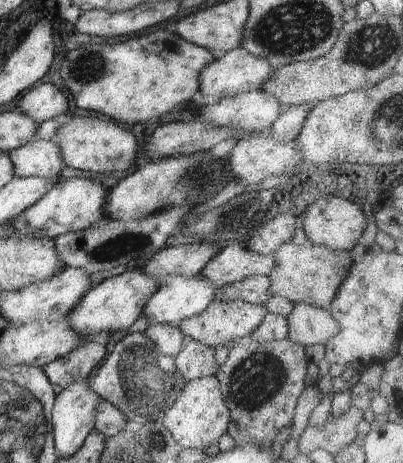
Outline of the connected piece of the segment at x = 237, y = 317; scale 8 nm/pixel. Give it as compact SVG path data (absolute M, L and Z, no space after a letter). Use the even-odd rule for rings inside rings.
M214 300L202 312L181 320L178 326L185 335L188 334L190 338L197 340L200 344L217 348L222 346L222 344L234 341L235 338L244 338L244 336L252 334L260 326L266 313L268 313L268 309L265 305L257 305L239 300Z

